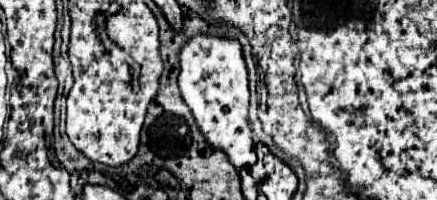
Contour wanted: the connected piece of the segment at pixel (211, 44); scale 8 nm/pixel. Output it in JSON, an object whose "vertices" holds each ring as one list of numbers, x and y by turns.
{"vertices":[[196,34,180,48,180,92,194,114,196,124,204,132,210,146,228,154,230,162,240,170,256,162,252,130,248,124,248,70,238,40]]}

